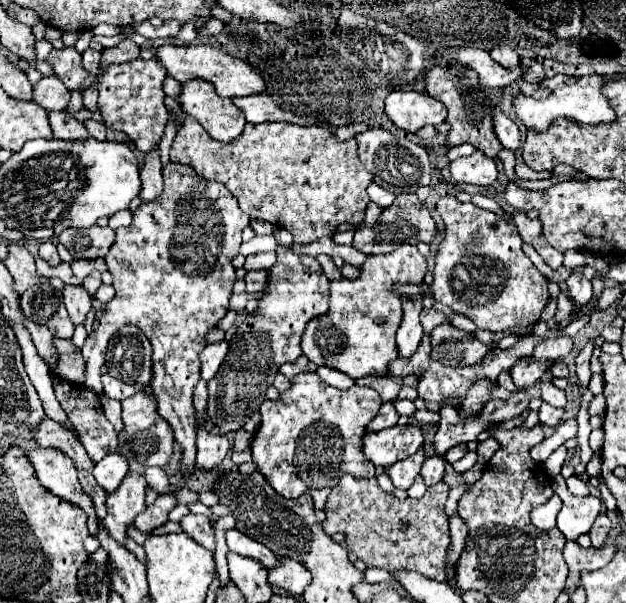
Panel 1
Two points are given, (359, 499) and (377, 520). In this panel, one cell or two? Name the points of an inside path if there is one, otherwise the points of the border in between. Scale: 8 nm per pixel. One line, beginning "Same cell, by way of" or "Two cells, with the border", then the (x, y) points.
Same cell, by way of (360, 511)

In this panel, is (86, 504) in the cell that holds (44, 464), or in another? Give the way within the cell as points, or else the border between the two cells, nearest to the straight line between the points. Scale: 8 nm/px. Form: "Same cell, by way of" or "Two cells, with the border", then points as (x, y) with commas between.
Same cell, by way of (62, 487)

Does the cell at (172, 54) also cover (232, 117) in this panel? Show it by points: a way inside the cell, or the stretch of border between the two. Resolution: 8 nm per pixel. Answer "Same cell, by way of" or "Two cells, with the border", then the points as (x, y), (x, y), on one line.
Two cells, with the border (183, 84), (196, 79), (208, 81), (208, 83), (213, 85), (213, 88), (215, 88), (216, 93), (220, 97), (232, 99)

